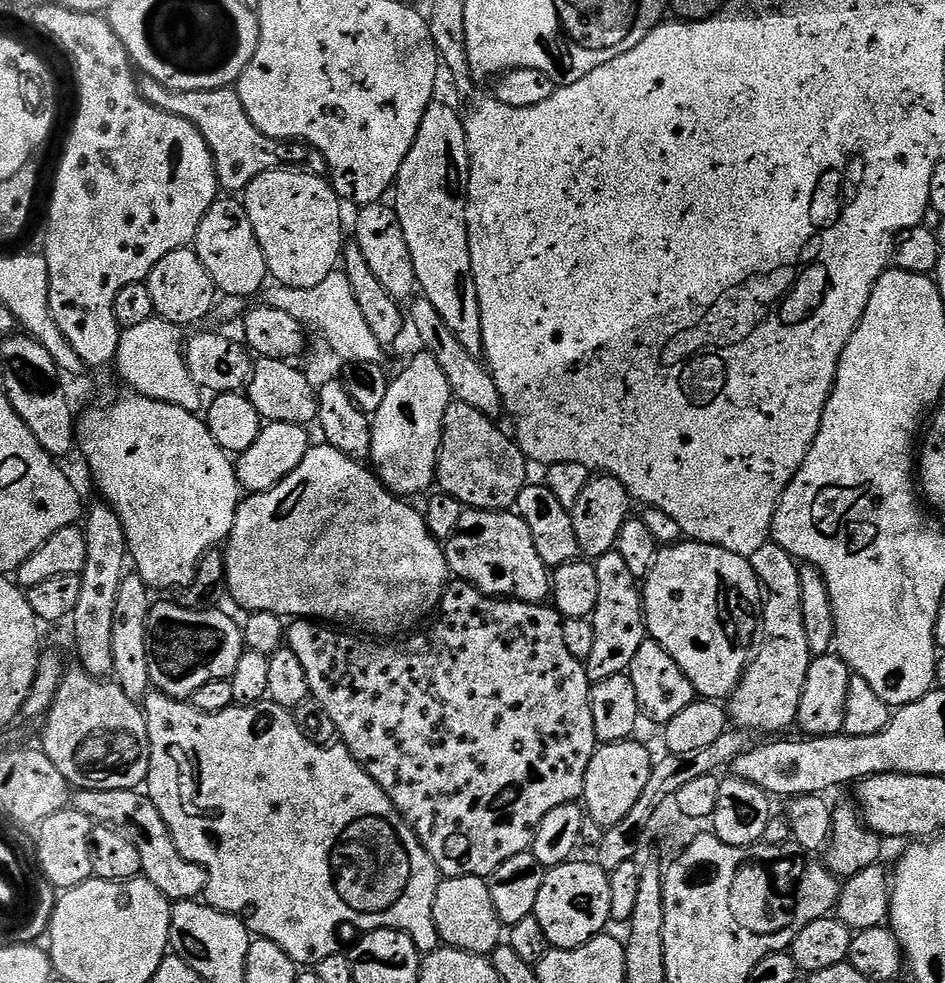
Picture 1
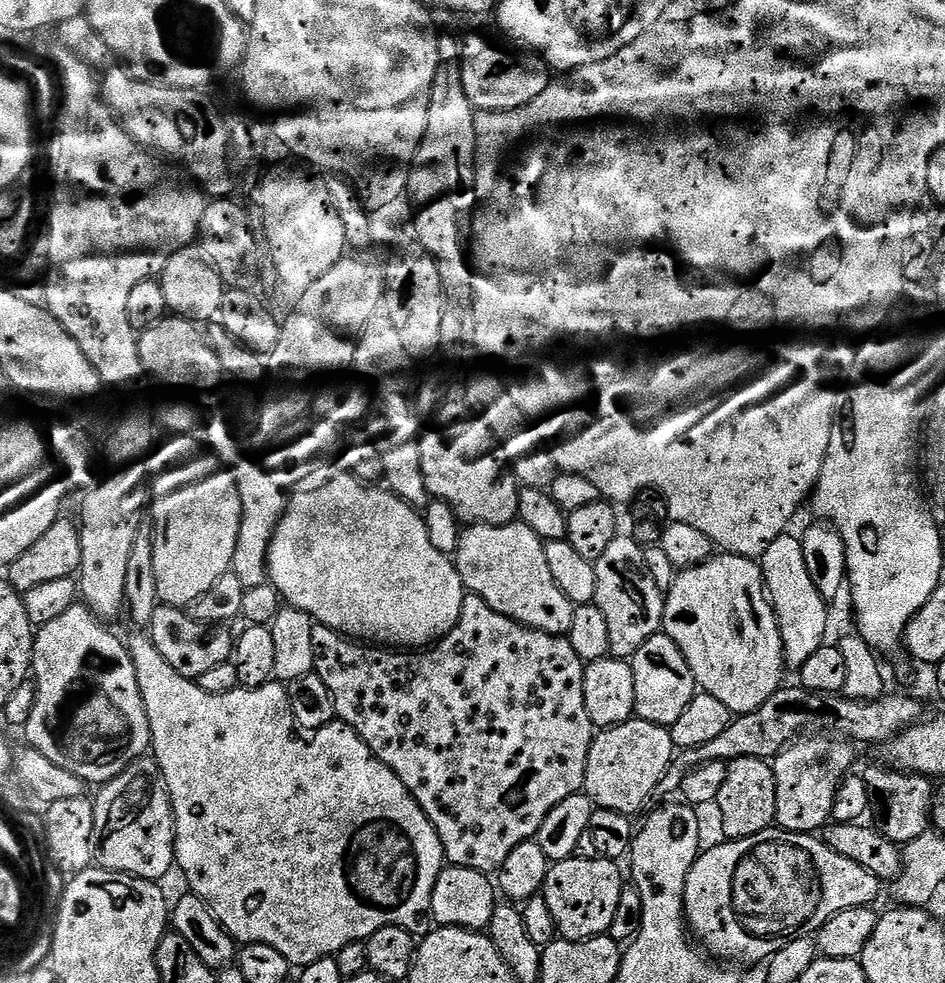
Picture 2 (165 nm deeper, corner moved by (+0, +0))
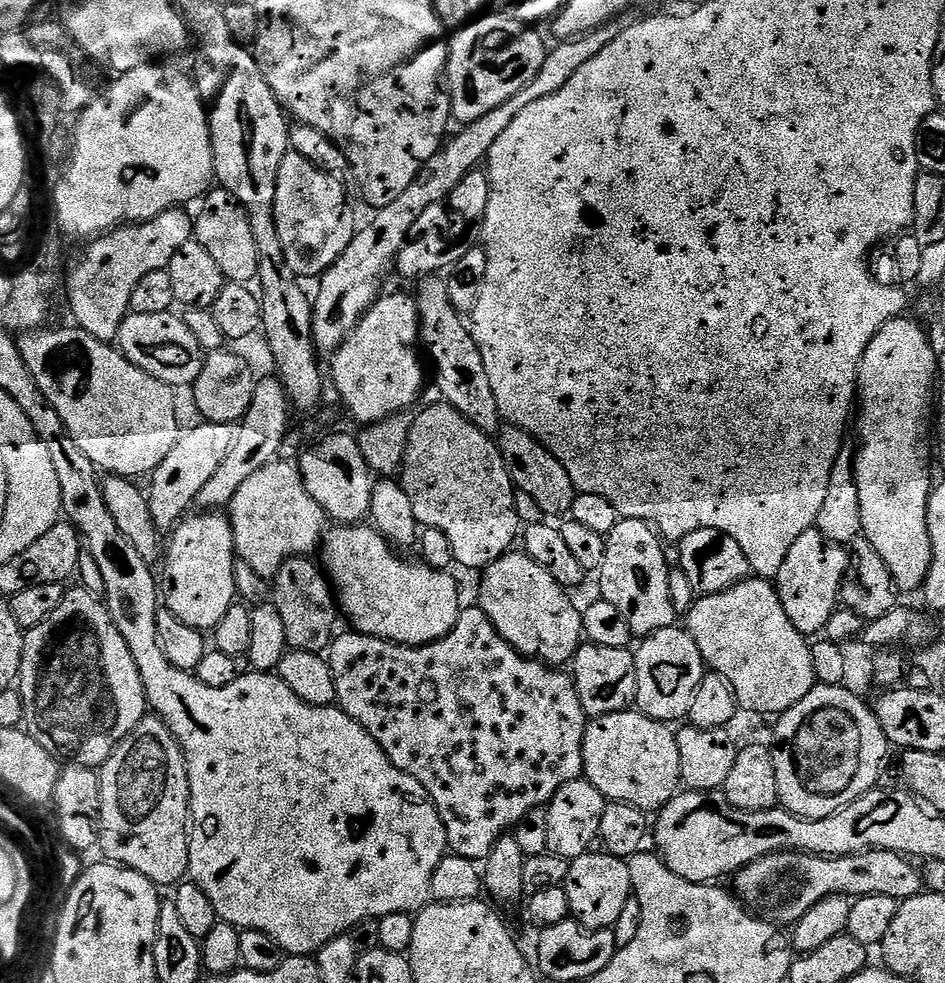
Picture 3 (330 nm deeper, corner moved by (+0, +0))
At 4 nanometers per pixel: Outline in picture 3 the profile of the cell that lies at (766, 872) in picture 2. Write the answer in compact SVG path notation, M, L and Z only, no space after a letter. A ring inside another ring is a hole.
M775 852L755 860L734 877L735 895L749 912L777 926L794 926L814 906L832 896L859 898L886 894L901 902L925 891L919 867L899 852L862 852L859 856L827 858L805 852Z

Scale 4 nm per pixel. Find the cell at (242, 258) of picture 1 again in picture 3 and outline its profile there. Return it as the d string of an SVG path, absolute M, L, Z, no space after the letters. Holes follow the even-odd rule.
M213 187L199 205L200 213L194 216L194 238L218 262L225 281L229 284L251 285L259 277L258 246L254 243L254 230L250 230L250 218L244 204L225 188Z

